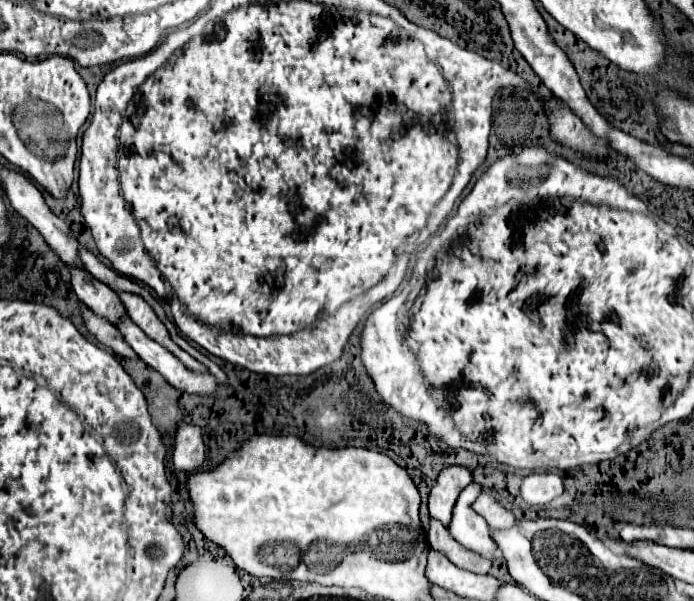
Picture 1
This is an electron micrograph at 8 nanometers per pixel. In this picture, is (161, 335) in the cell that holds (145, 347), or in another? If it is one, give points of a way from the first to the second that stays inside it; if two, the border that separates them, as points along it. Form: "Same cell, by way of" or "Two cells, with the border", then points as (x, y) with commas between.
Two cells, with the border (126, 316), (130, 317), (132, 322), (135, 322), (136, 326), (139, 326), (152, 340), (159, 342), (164, 348), (175, 354), (190, 370), (202, 372)

